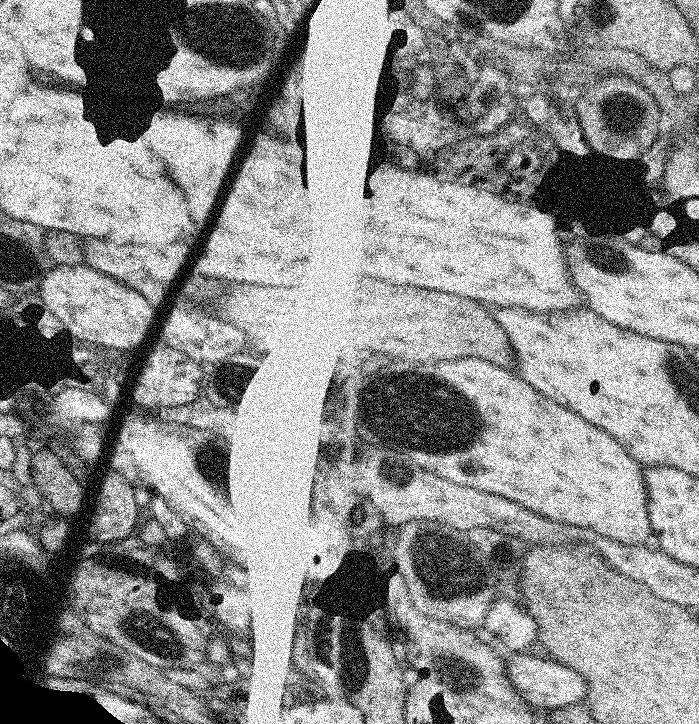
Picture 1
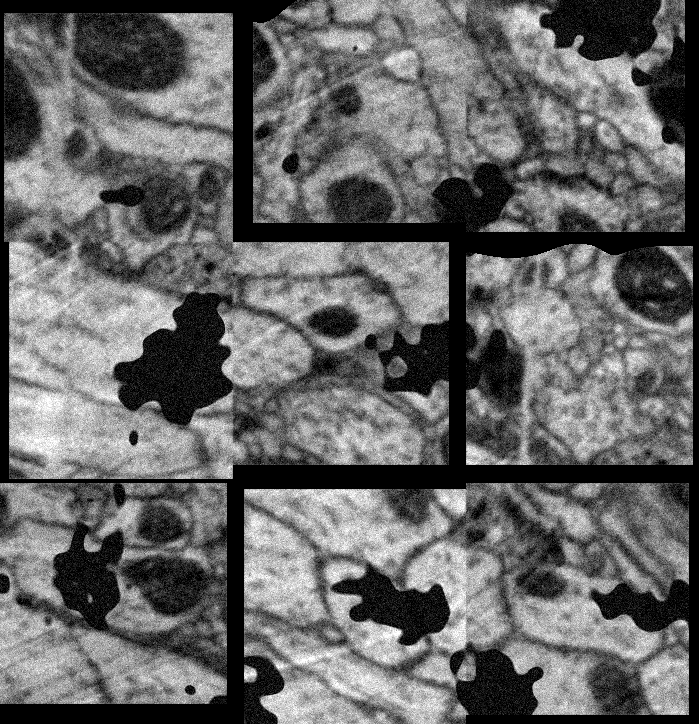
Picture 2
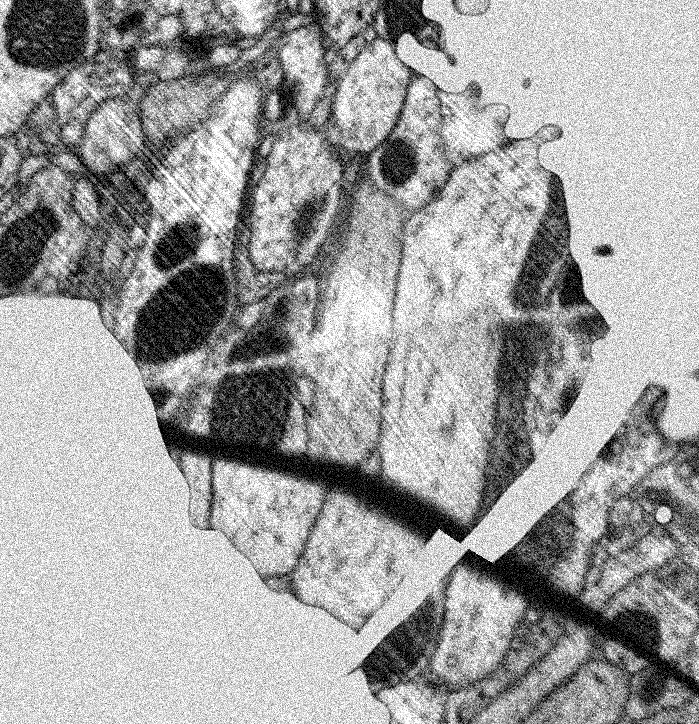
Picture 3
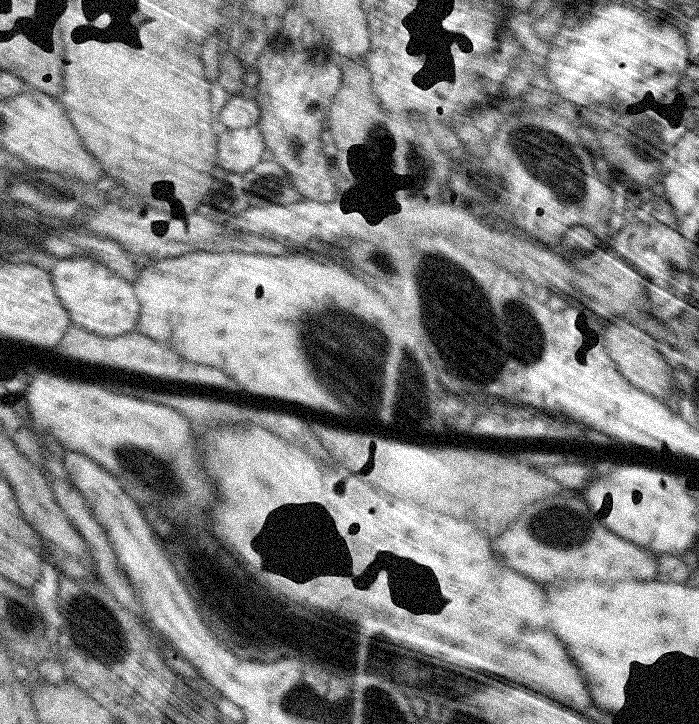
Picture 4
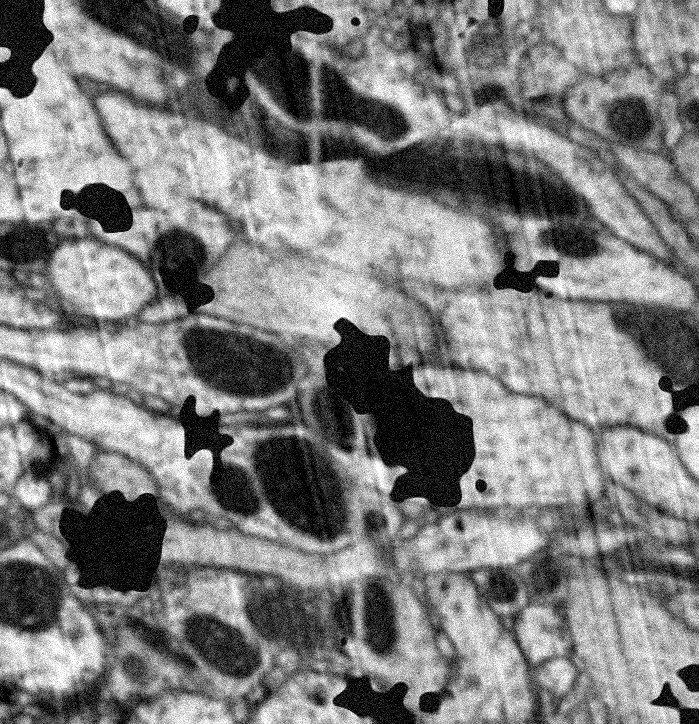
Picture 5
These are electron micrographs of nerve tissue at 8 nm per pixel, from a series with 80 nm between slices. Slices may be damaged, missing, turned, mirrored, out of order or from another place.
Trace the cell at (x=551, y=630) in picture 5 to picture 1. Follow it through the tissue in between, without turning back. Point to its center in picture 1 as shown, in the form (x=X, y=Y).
(x=511, y=622)

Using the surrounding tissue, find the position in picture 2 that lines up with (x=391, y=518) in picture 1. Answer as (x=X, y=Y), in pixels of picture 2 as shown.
(x=112, y=154)

